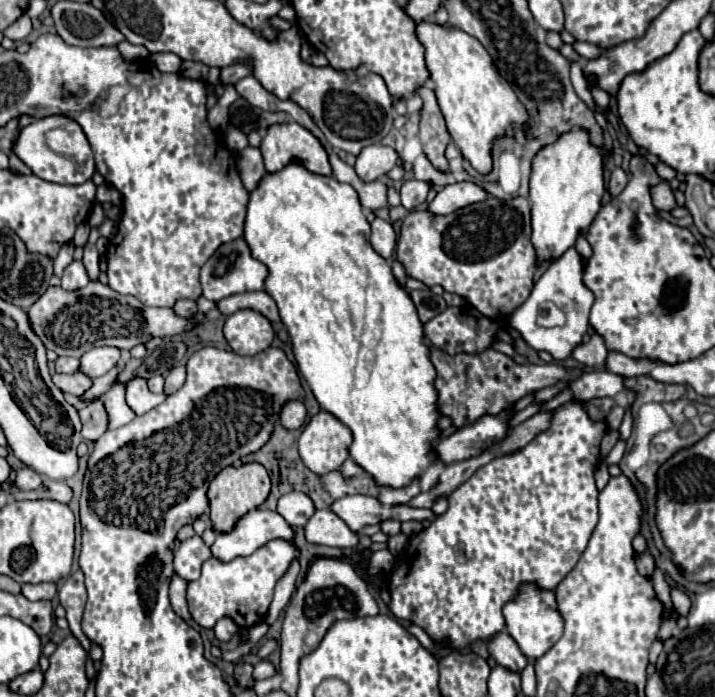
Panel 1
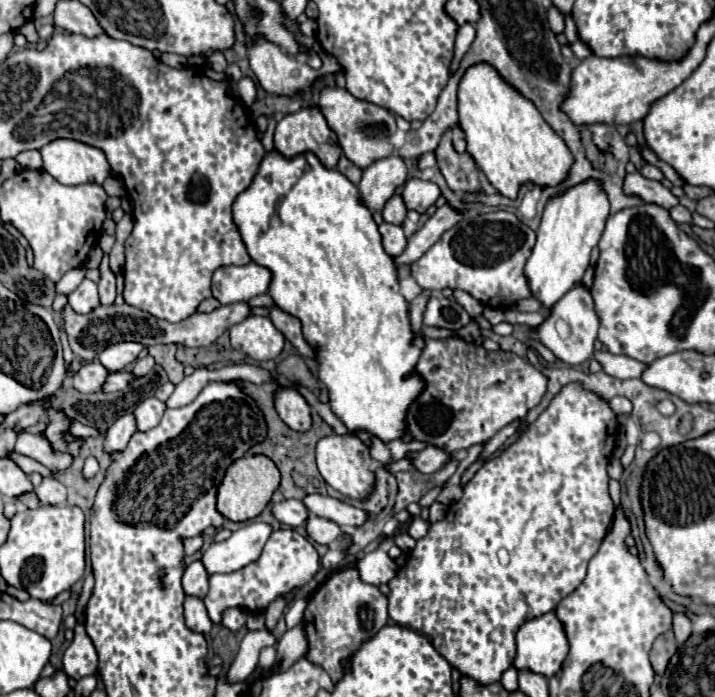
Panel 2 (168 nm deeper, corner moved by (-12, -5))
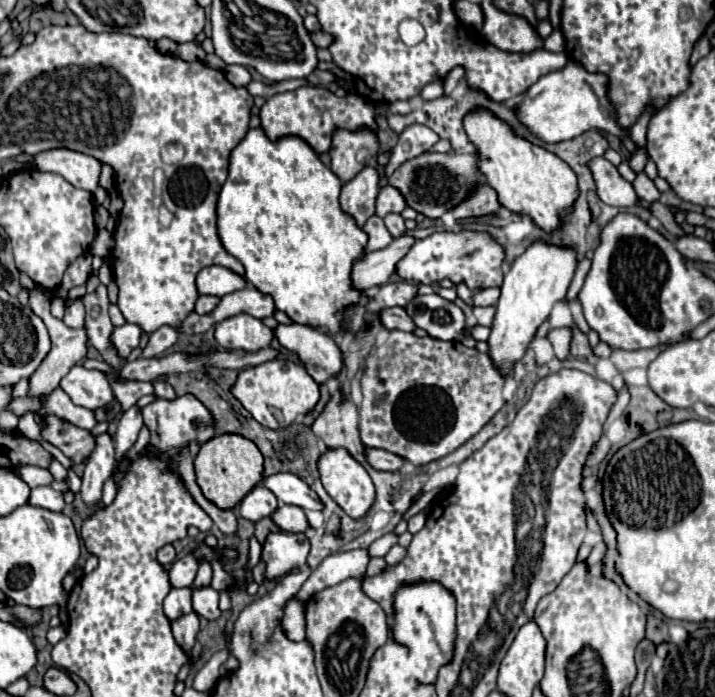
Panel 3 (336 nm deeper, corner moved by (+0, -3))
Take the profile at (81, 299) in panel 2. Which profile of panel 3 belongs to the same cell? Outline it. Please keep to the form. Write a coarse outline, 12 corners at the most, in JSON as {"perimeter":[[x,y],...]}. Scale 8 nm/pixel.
{"perimeter":[[74,300],[64,314],[70,328],[84,326],[84,304]]}

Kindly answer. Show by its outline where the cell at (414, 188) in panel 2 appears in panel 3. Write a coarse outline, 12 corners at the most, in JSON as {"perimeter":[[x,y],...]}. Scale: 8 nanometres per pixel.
{"perimeter":[[382,186],[376,198],[376,216],[406,208],[396,188]]}

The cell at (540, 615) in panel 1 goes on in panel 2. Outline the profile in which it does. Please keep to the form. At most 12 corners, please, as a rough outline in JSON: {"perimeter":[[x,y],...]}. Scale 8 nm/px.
{"perimeter":[[556,612],[516,632],[514,668],[546,678],[568,656]]}

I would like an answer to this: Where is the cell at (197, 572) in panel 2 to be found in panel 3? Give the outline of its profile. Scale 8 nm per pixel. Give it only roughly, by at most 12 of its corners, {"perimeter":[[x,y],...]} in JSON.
{"perimeter":[[172,588],[164,600],[172,622],[192,612],[192,590]]}

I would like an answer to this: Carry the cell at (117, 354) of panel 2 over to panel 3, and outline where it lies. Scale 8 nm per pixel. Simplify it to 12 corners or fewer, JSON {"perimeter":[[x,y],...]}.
{"perimeter":[[138,324],[114,328],[112,344],[120,356],[140,344],[142,328]]}

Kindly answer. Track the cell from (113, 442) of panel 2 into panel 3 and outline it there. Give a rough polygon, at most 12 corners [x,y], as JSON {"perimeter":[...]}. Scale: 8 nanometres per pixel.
{"perimeter":[[104,432],[86,462],[80,496],[88,508],[102,500],[114,468],[114,442]]}

